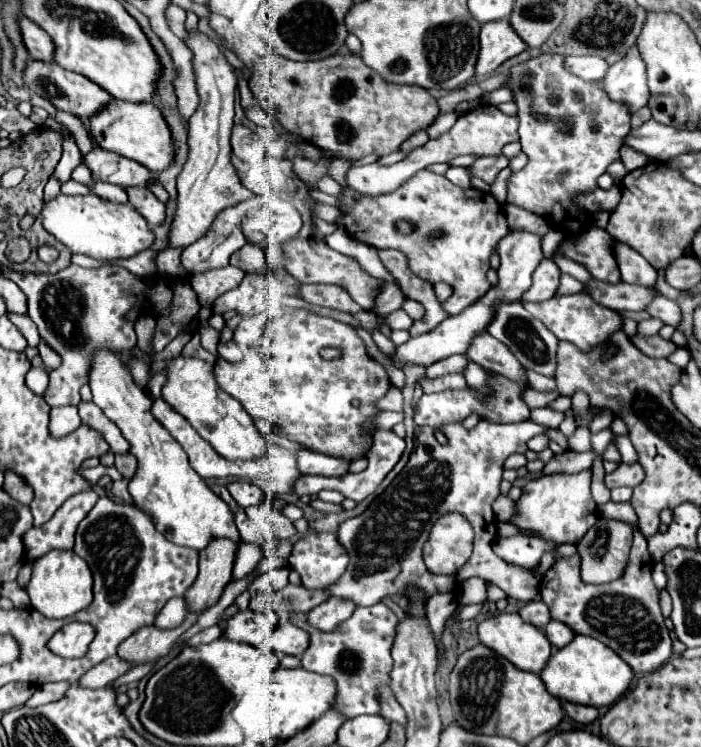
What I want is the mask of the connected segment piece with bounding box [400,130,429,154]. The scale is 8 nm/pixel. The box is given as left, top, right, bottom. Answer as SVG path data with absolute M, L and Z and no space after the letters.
M425 130L418 131L412 136L410 136L401 146L400 152L409 153L414 148L418 148L424 145L429 140L429 136Z

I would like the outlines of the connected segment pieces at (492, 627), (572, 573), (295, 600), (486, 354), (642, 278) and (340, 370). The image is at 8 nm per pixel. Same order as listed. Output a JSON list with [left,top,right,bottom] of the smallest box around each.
[[478,612,552,672],[540,530,672,674],[250,584,328,622],[466,332,528,384],[616,242,658,288],[214,310,390,460]]

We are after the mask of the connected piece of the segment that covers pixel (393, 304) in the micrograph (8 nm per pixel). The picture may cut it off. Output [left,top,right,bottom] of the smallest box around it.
[372,282,406,316]

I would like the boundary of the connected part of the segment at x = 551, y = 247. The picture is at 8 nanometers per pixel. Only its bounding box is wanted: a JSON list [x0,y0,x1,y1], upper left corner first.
[540,230,564,258]

